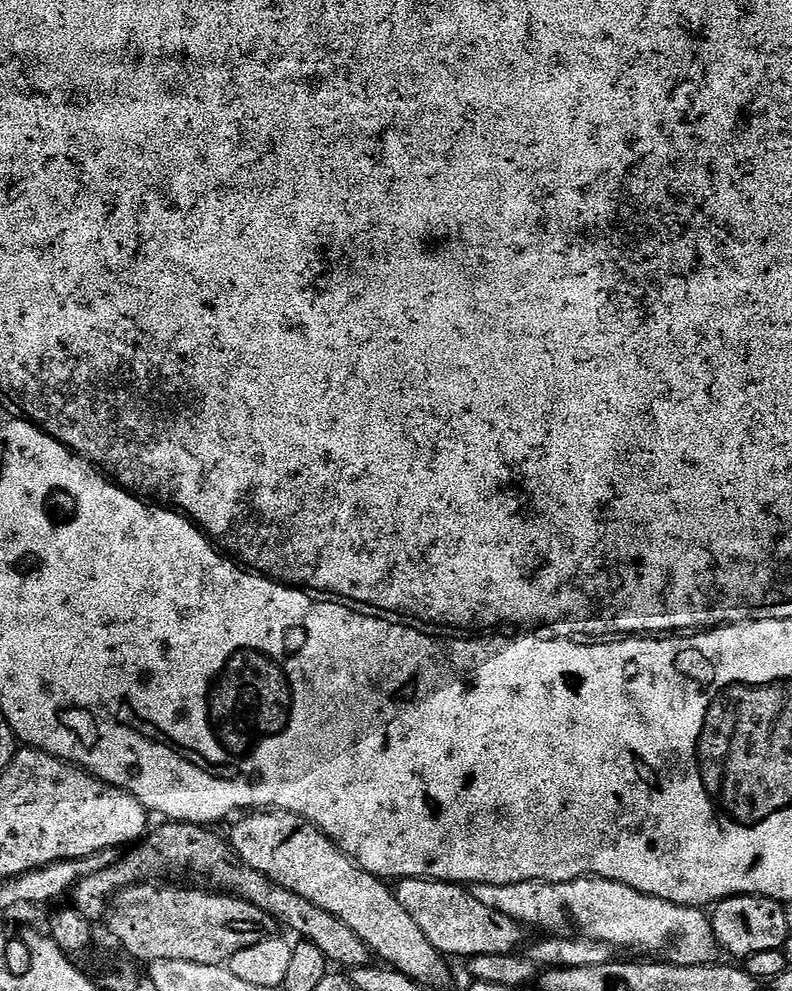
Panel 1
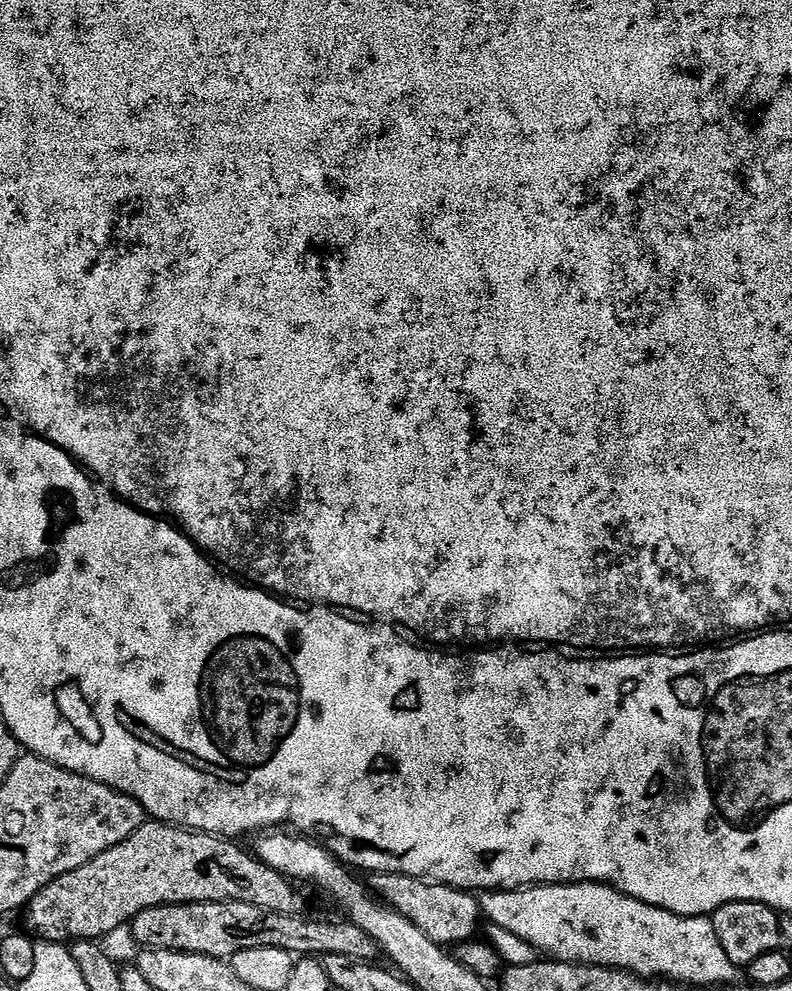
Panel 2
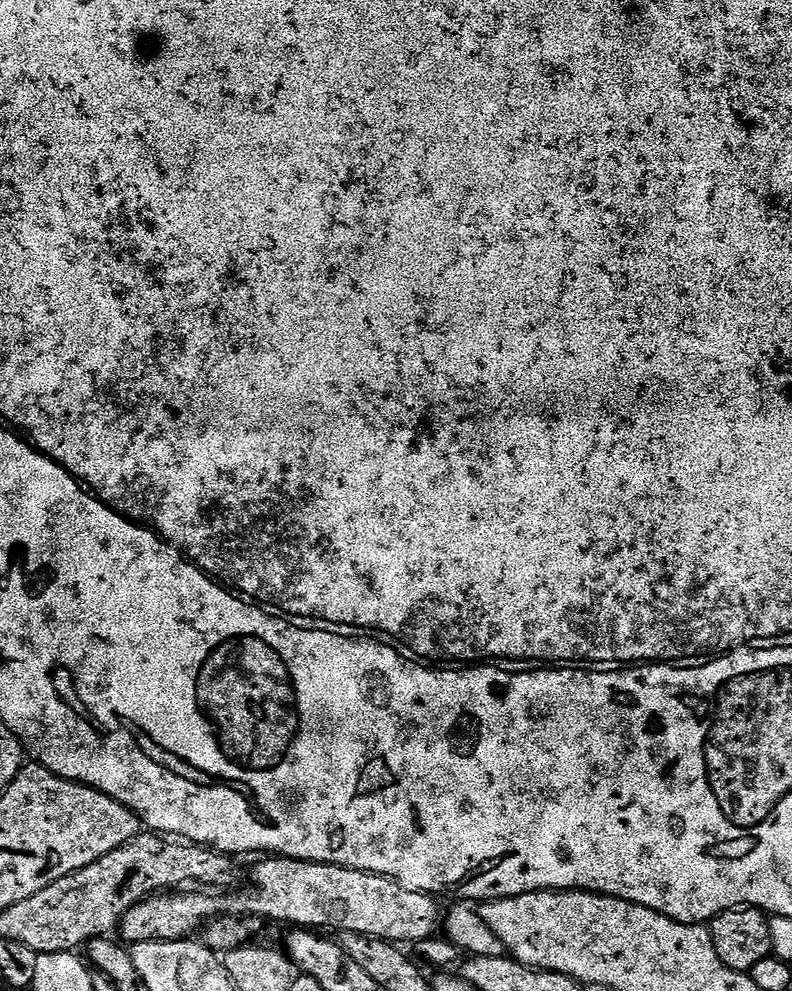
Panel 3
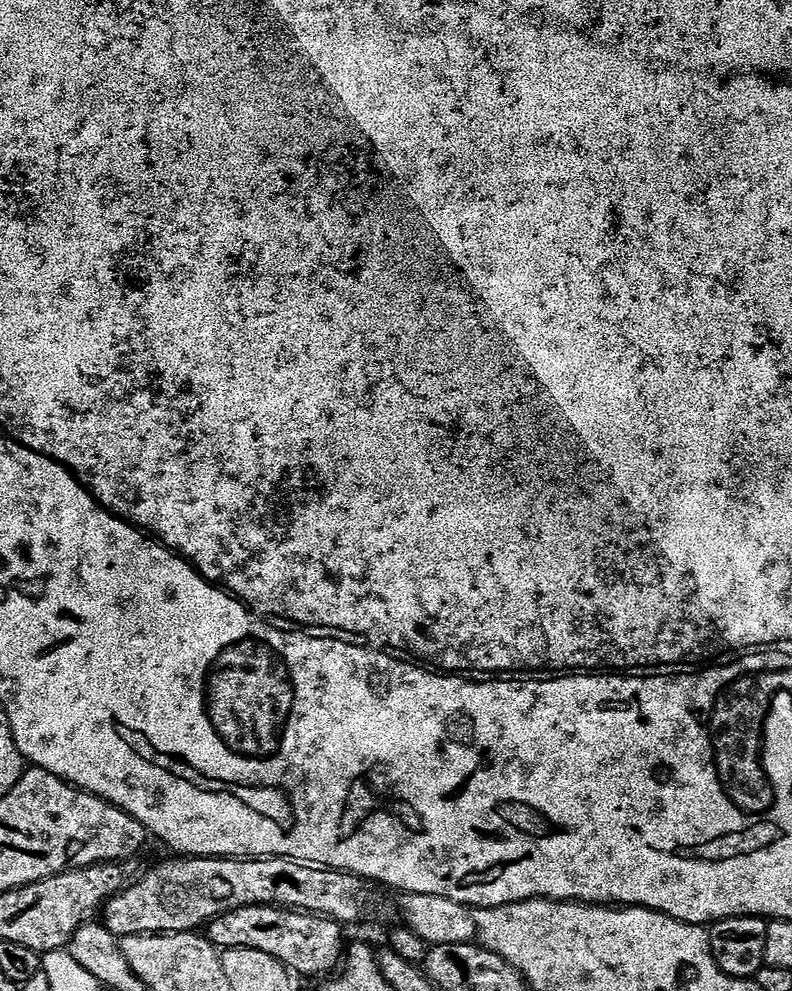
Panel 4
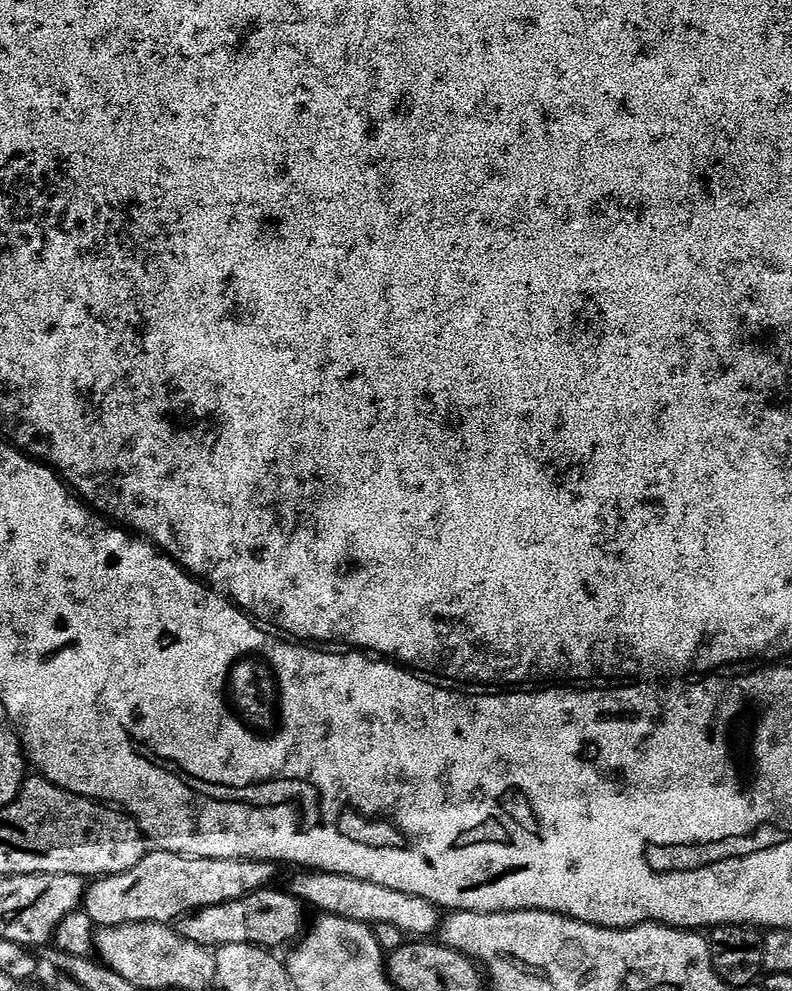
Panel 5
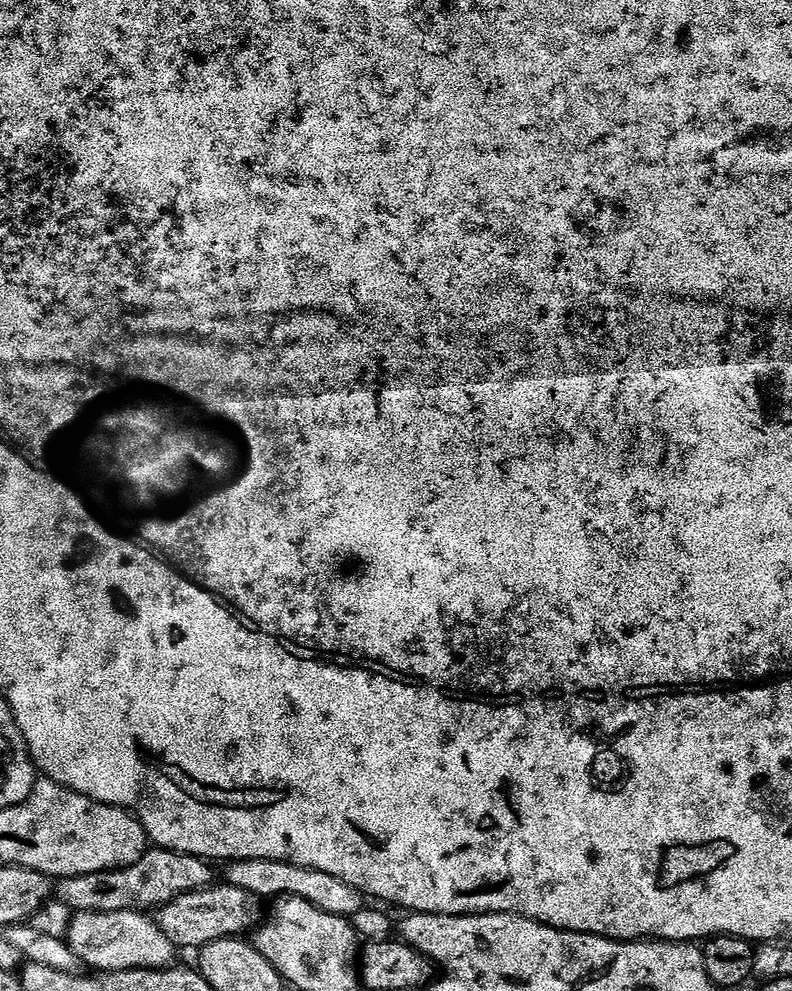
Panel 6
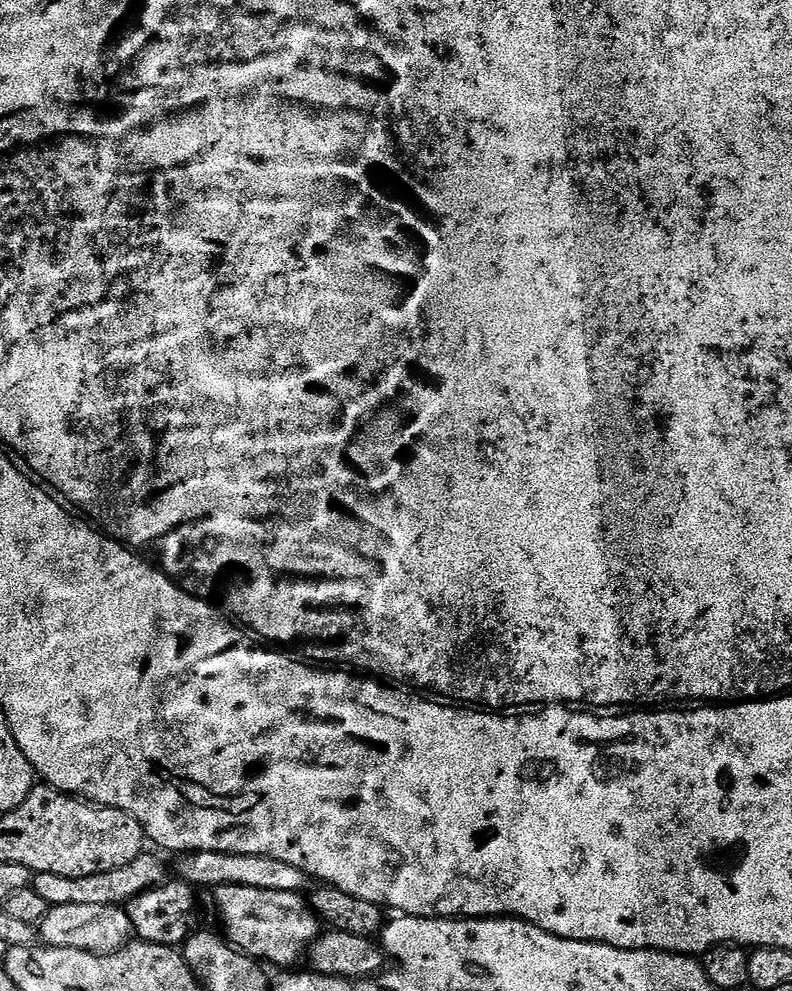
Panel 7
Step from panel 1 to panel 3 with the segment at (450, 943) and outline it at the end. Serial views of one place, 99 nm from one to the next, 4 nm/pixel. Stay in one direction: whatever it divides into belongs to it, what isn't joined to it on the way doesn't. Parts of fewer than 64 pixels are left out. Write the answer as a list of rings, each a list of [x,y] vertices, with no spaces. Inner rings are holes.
[[[273,855],[271,858],[260,858],[252,868],[252,885],[237,887],[221,894],[216,890],[169,890],[157,892],[138,902],[120,920],[119,935],[127,941],[132,936],[149,936],[151,940],[183,940],[191,937],[192,932],[203,929],[213,918],[221,914],[243,914],[259,916],[266,922],[278,920],[287,926],[328,930],[336,928],[337,933],[353,932],[370,934],[393,942],[403,942],[407,936],[416,936],[419,940],[431,940],[441,931],[442,908],[436,905],[437,897],[427,892],[410,890],[397,880],[388,876],[379,876],[373,872],[363,872],[353,868],[343,868],[337,864],[319,864],[309,860],[295,860],[289,856]]]

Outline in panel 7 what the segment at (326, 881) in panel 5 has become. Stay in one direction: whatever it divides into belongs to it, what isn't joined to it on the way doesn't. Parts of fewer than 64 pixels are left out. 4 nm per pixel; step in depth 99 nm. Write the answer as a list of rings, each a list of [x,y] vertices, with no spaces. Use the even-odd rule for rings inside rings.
[[[185,852],[179,857],[175,875],[184,883],[197,890],[215,890],[218,886],[254,886],[257,890],[286,890],[300,892],[306,877],[302,870],[290,866],[286,862],[278,862],[278,858],[266,858],[262,854],[230,854],[229,852]]]

